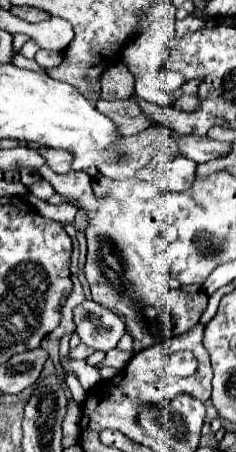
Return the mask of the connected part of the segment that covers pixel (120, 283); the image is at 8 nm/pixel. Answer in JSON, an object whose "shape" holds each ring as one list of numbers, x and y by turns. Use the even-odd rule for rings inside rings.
{"shape":[[42,165,38,169,40,177,46,179,58,195,64,197,64,203,74,205,76,209,82,209,88,217,84,235,88,241,88,253,86,253,86,279,90,283,92,299,116,313,124,325,126,333,134,339,134,351,142,351,150,345,162,343,174,335,182,335,188,329,192,329,208,303,208,295,204,291,196,293,184,293,178,289,172,289,166,279,156,281,156,279,142,279,136,269,130,267,130,261,122,253,118,243,126,243,126,233,124,233,124,223,118,223,116,217,116,205,108,205,108,197,98,199,92,191,92,177,84,171,72,171,72,173,54,173,48,165],[112,221,116,221,116,227,112,227]]}

